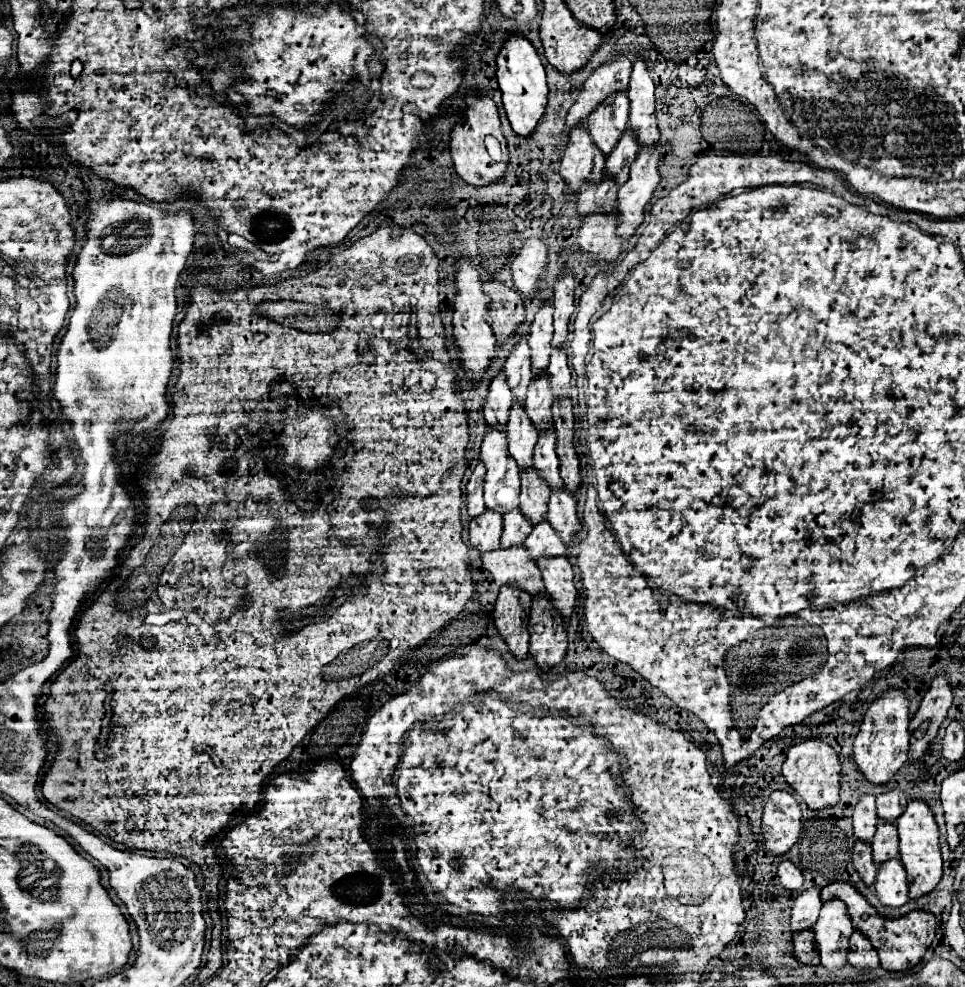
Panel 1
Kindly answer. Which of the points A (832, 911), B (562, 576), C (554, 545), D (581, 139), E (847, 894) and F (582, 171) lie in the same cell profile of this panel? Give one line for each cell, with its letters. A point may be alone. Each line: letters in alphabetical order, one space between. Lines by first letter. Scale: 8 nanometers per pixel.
A
B
C
D F
E

